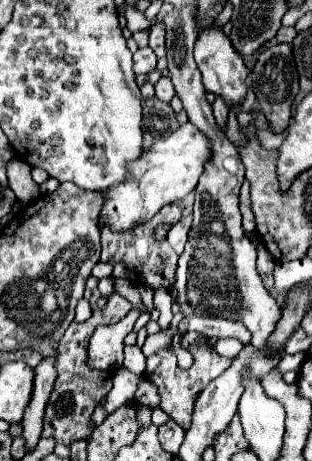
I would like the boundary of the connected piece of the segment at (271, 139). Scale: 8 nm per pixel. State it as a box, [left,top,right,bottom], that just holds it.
[258,128,288,148]

